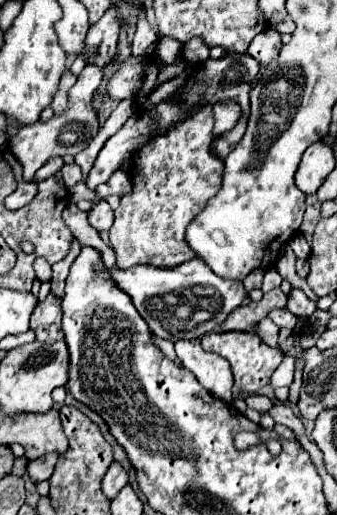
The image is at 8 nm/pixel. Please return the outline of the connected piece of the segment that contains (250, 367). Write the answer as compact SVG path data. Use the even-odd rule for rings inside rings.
M235 331L207 333L207 335L203 335L201 345L203 345L205 351L217 353L217 355L221 355L229 361L231 371L233 371L233 379L235 379L235 387L239 387L241 391L247 391L247 393L255 393L261 387L265 387L269 383L273 371L281 363L281 351L265 345L259 339L259 335L253 335L253 333L235 333Z

